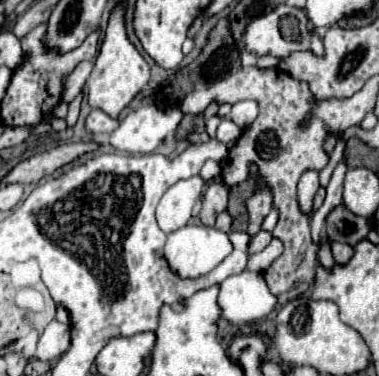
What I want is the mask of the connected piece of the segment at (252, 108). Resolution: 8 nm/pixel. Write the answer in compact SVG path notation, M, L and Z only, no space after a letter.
M244 100L244 102L232 104L230 120L236 122L240 128L246 128L248 124L252 124L256 116L258 116L258 104L254 100Z

